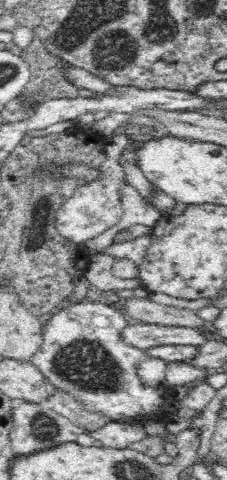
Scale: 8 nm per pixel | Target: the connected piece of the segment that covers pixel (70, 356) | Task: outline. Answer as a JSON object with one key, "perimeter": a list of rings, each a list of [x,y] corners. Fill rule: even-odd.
{"perimeter":[[[96,295],[79,303],[68,304],[45,319],[43,342],[40,349],[32,356],[31,362],[46,377],[55,391],[67,391],[81,403],[81,406],[91,411],[99,411],[109,417],[109,421],[125,422],[127,418],[143,416],[143,419],[136,418],[136,424],[143,426],[148,420],[167,422],[174,415],[176,416],[177,411],[168,413],[162,411],[159,406],[168,405],[179,408],[179,402],[174,400],[175,388],[169,384],[151,387],[137,377],[136,366],[150,356],[145,350],[135,348],[122,340],[122,328],[129,325],[126,319],[120,307],[106,305]]]}

